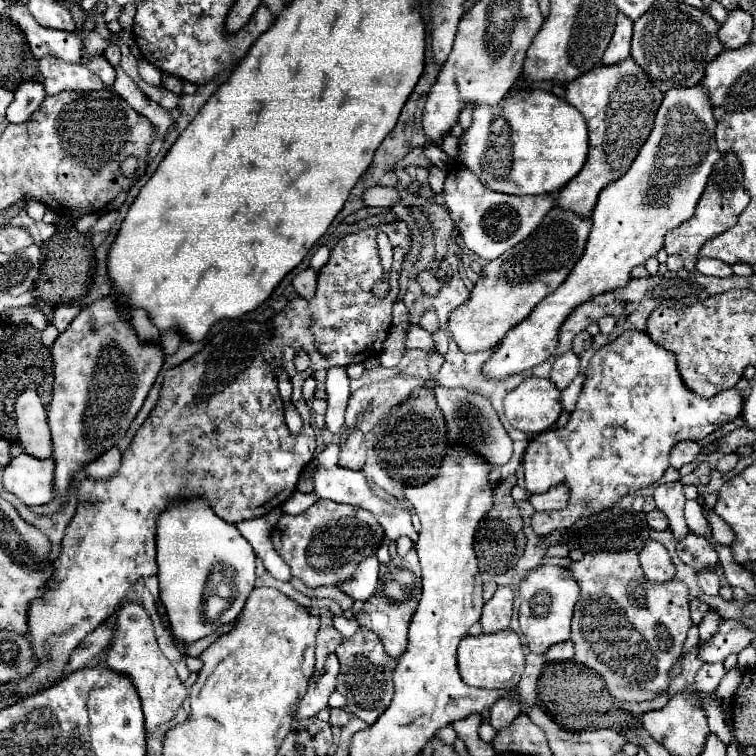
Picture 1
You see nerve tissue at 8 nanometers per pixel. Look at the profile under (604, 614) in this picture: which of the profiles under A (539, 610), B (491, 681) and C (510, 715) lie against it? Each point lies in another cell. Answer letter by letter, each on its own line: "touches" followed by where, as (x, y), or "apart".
A: touches (576, 601)
B: apart
C: apart

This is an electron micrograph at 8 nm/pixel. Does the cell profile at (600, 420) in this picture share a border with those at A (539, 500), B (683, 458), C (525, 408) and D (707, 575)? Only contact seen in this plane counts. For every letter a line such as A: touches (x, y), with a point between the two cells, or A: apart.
A: touches (547, 490)
B: touches (676, 445)
C: touches (542, 431)
D: apart

